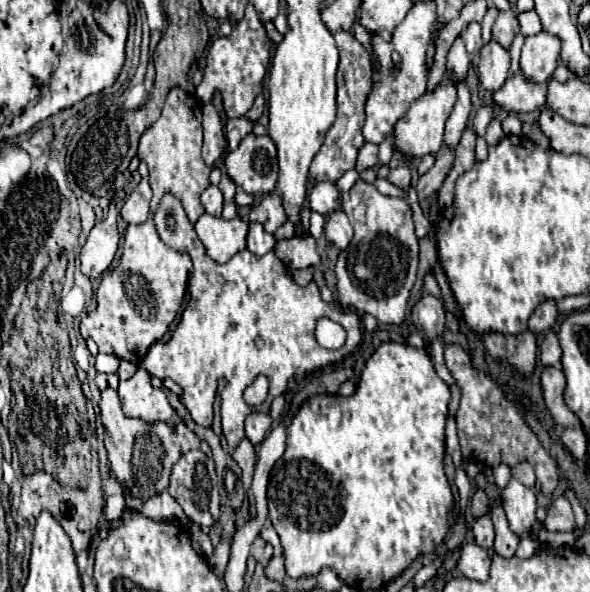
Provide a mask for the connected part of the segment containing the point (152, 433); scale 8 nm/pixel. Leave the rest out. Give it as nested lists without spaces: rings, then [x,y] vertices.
[[[111,387],[101,393],[99,409],[101,423],[105,427],[105,449],[109,453],[111,469],[119,481],[131,487],[133,495],[139,495],[143,499],[149,499],[151,495],[167,489],[169,473],[177,459],[183,453],[199,447],[199,437],[191,429],[187,429],[183,421],[177,423],[177,431],[171,431],[165,423],[147,425],[141,419],[127,419],[121,409],[119,395]]]

